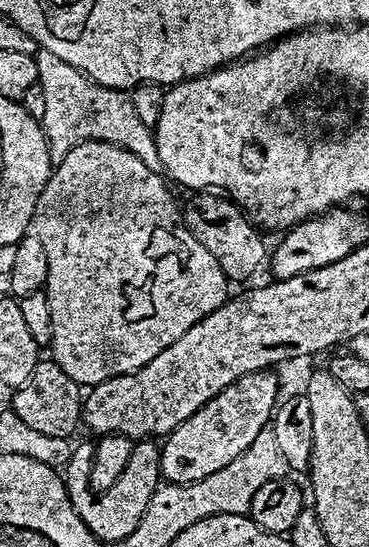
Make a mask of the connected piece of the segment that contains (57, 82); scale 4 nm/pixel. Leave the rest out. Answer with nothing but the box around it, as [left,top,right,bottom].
[35,48,162,169]

